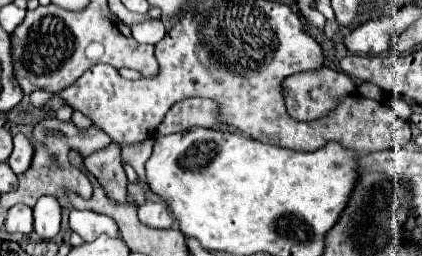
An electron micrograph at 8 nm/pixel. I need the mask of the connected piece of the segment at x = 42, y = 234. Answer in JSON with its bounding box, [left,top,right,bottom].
[33,196,61,240]

